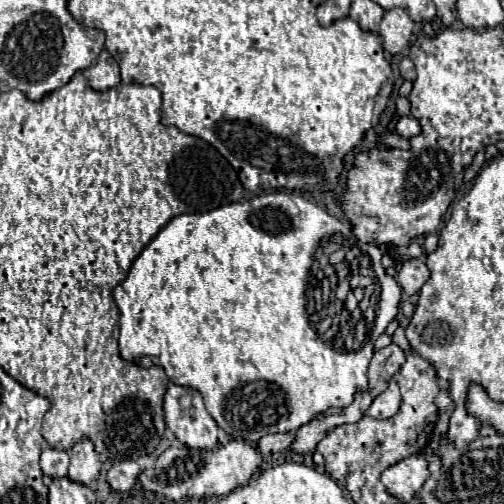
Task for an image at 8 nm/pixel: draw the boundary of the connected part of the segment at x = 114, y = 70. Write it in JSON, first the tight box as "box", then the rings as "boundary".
{"box":[83,49,121,91],"boundary":[[[105,49],[99,53],[95,65],[85,69],[83,75],[85,75],[89,87],[93,87],[95,91],[109,91],[111,87],[117,87],[121,83],[119,65]]]}

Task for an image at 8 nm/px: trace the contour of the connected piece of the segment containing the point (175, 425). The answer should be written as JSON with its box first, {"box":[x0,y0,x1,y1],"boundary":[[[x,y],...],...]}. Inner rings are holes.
{"box":[165,383,217,449],"boundary":[[[169,383],[165,393],[165,421],[173,435],[191,449],[215,449],[217,447],[217,423],[207,413],[199,391]]]}

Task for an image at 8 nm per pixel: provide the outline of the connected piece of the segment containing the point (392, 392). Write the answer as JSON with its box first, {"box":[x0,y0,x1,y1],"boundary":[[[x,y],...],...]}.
{"box":[369,379,401,419],"boundary":[[[389,379],[387,383],[387,389],[377,395],[369,407],[369,415],[375,417],[375,419],[389,419],[393,417],[401,407],[401,395],[399,395],[399,387],[393,379]]]}

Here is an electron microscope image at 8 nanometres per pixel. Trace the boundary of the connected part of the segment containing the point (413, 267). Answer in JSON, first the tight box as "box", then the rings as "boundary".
{"box":[397,259,429,295],"boundary":[[[407,259],[397,273],[397,281],[407,295],[415,295],[429,279],[429,269],[421,259]]]}

